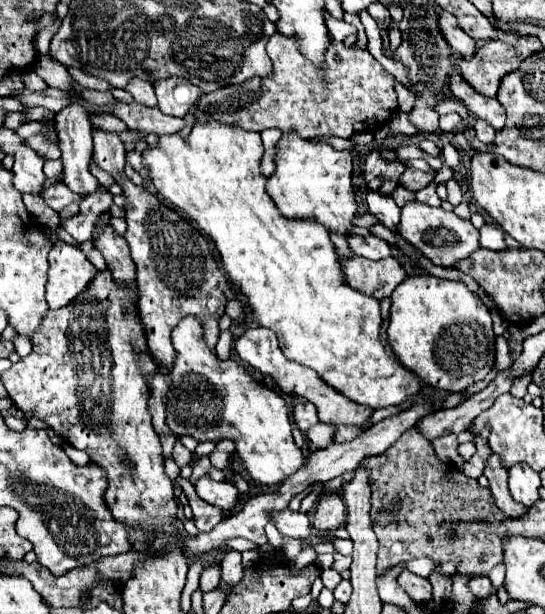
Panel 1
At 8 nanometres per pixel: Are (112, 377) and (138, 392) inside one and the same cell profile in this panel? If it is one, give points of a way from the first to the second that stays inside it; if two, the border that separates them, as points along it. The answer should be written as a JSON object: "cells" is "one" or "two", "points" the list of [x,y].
{"cells":"one","points":[[125,384]]}

